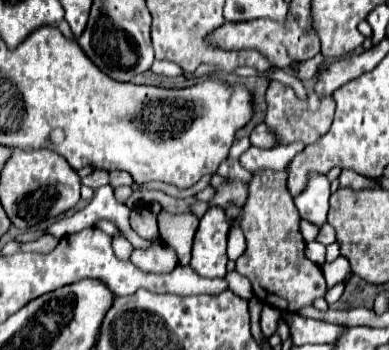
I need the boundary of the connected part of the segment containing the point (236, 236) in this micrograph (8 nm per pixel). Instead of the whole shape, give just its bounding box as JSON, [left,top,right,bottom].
[228,226,246,260]

